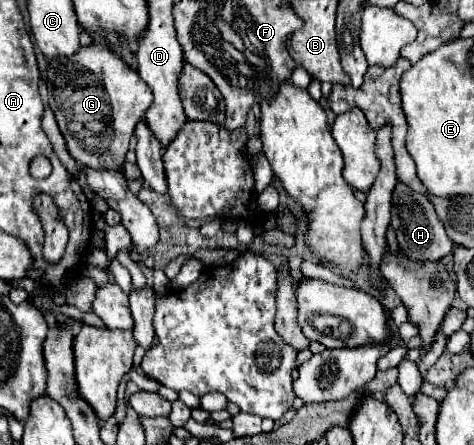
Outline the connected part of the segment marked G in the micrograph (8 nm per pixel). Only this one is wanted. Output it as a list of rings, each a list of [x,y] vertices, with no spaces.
[[[104,42],[80,48],[78,54],[74,54],[72,58],[52,60],[46,78],[48,78],[48,108],[54,112],[60,132],[66,140],[68,152],[76,160],[76,164],[80,168],[94,168],[94,170],[100,168],[122,170],[134,128],[140,120],[144,120],[144,114],[154,100],[148,84],[136,72],[132,72],[118,54],[114,54],[108,46],[104,46]]]

